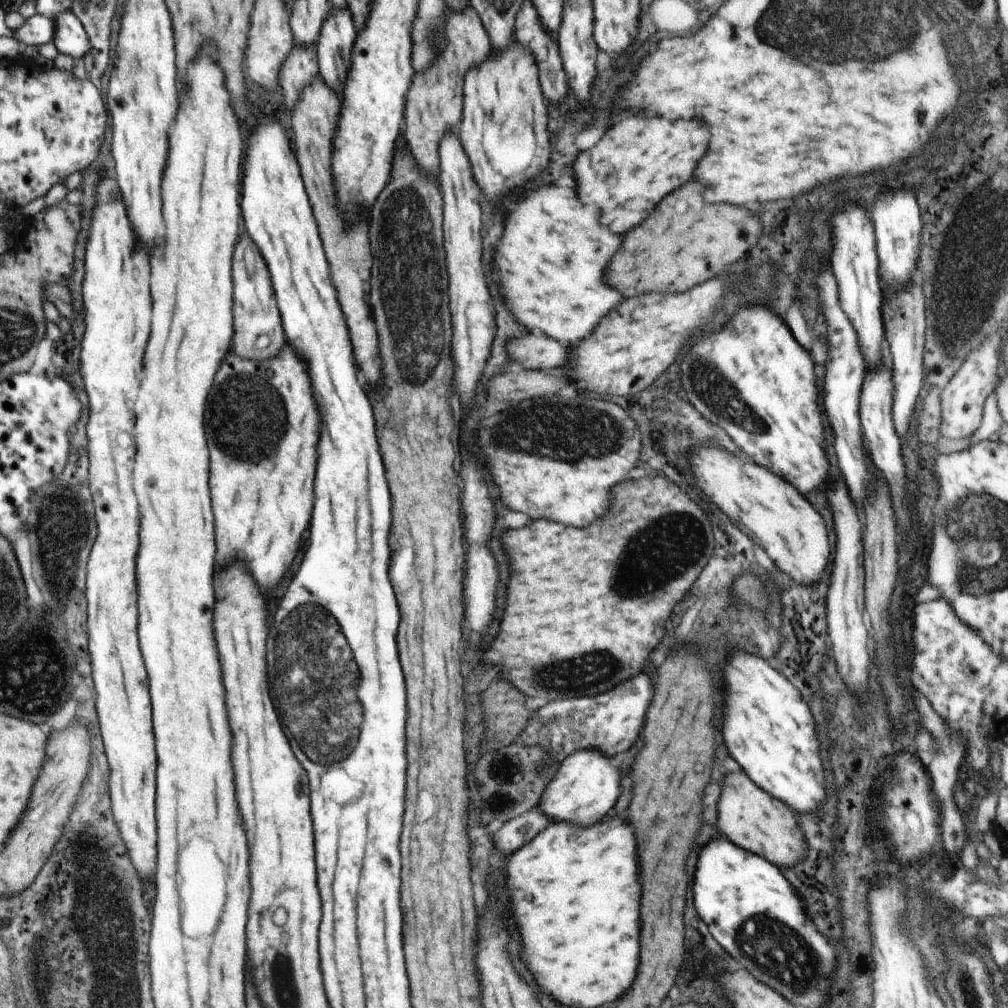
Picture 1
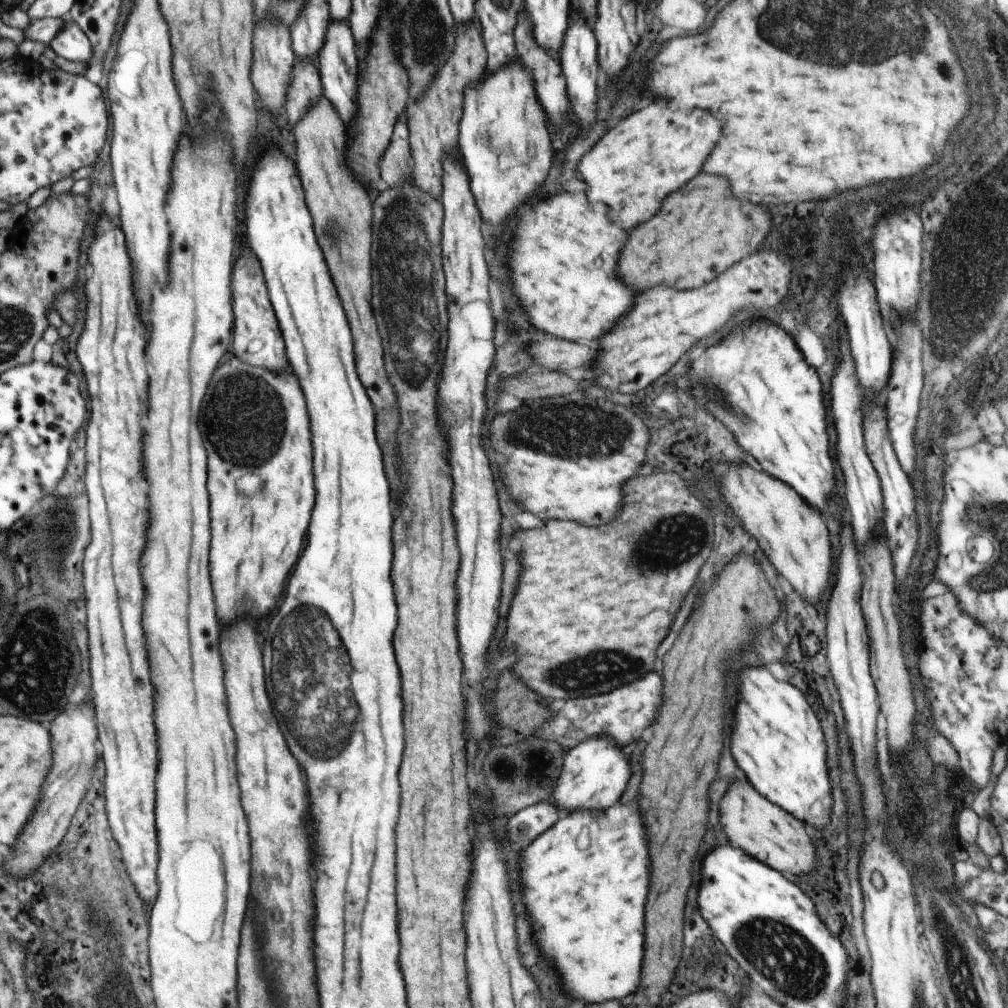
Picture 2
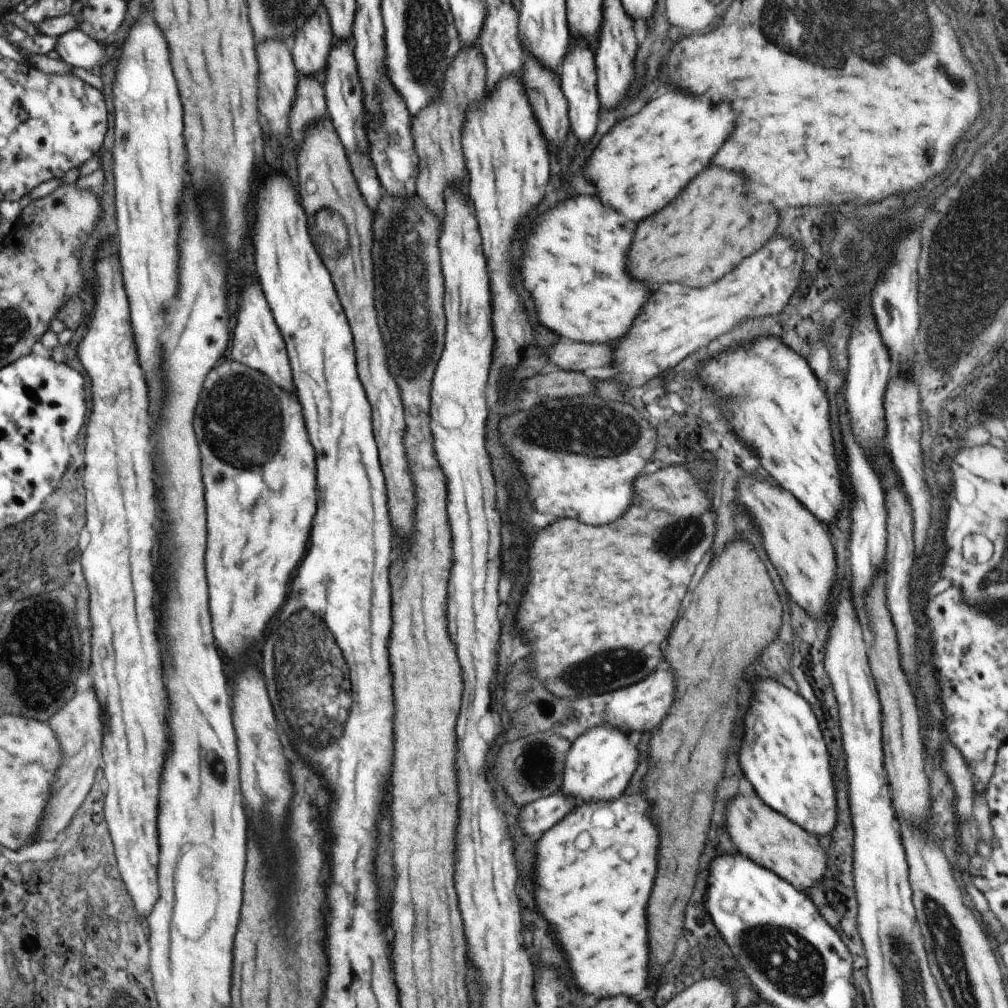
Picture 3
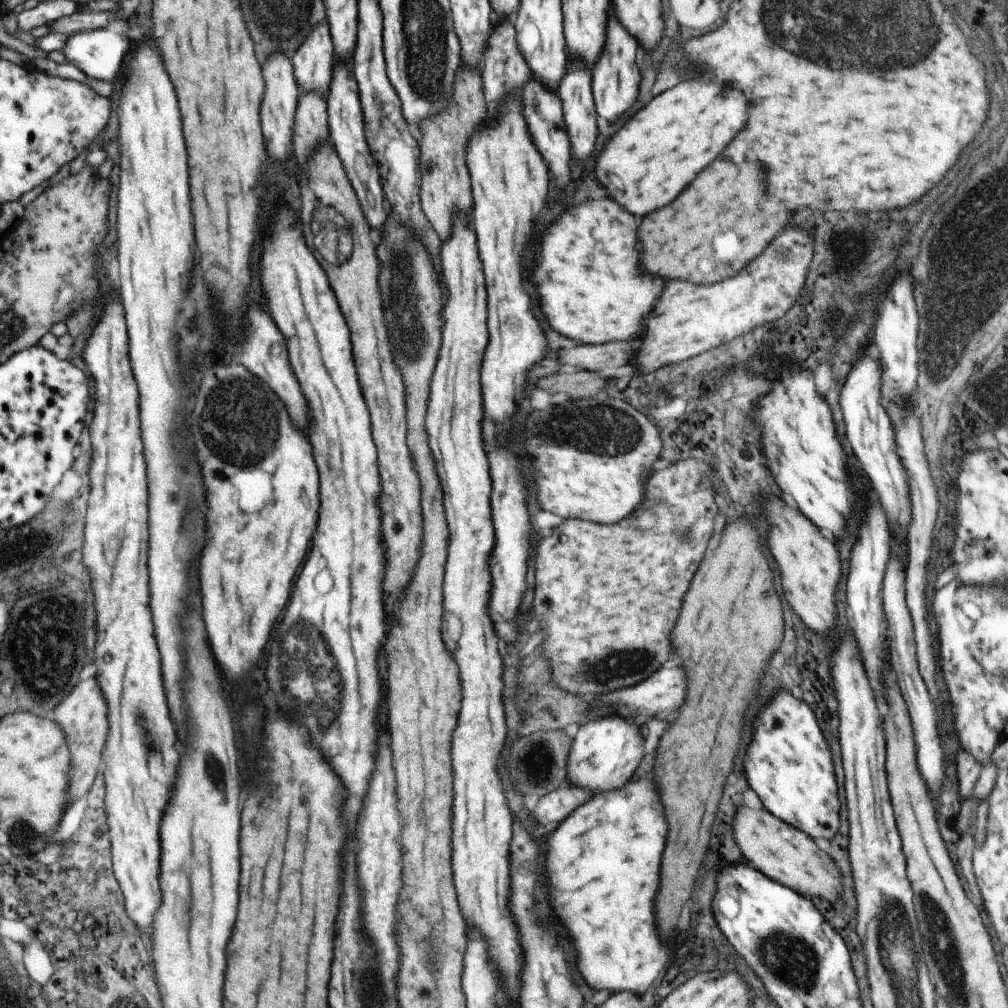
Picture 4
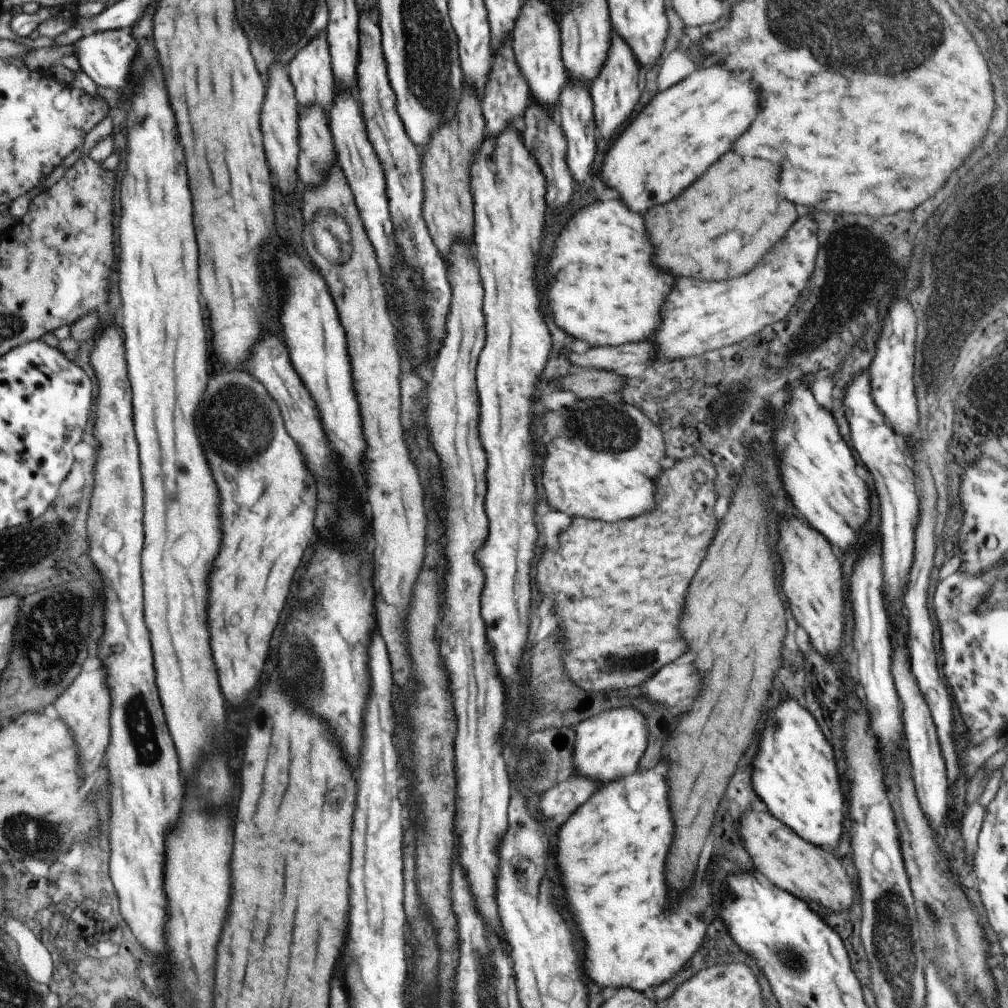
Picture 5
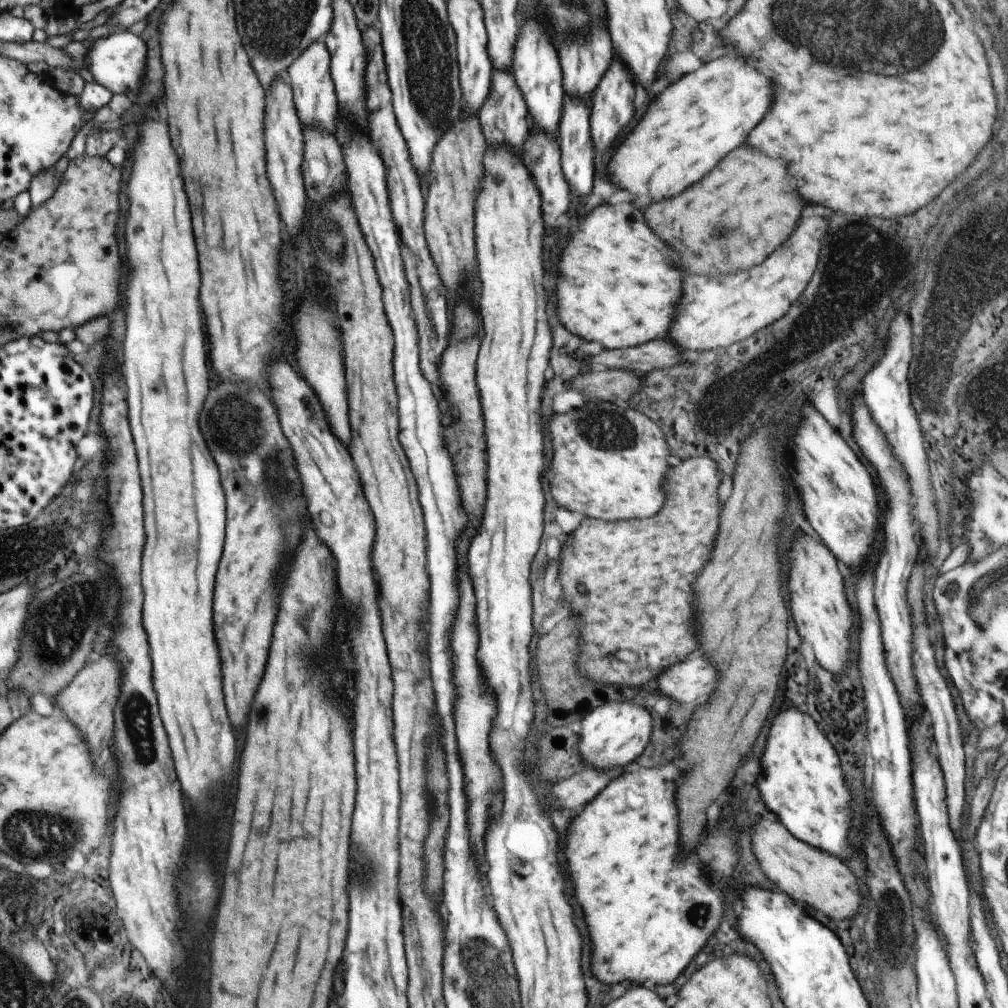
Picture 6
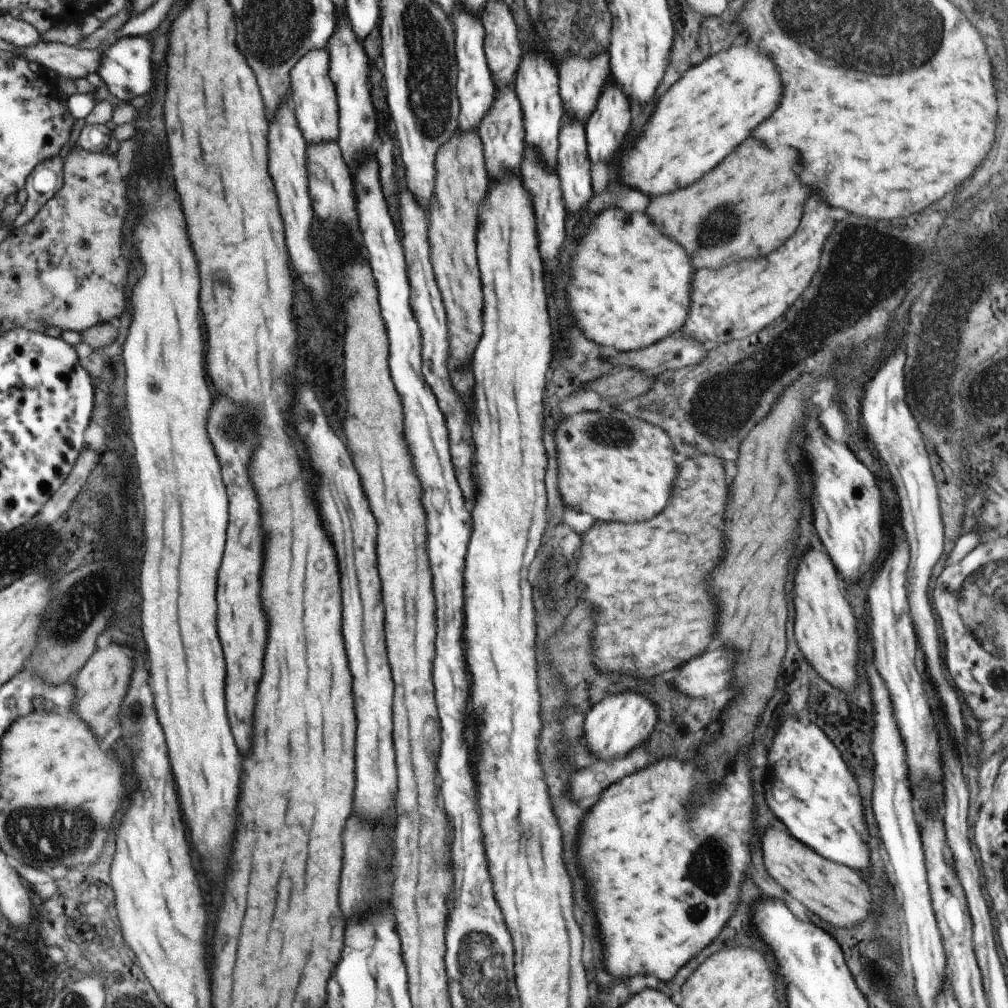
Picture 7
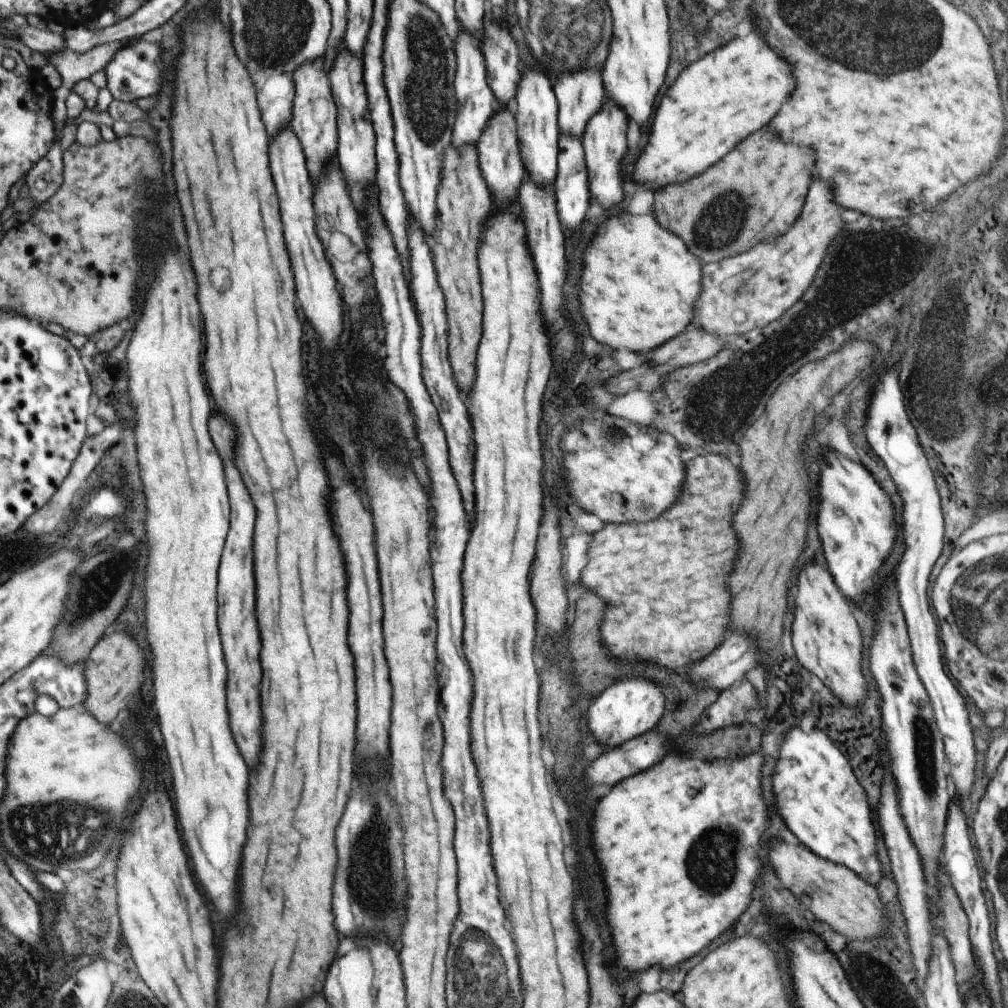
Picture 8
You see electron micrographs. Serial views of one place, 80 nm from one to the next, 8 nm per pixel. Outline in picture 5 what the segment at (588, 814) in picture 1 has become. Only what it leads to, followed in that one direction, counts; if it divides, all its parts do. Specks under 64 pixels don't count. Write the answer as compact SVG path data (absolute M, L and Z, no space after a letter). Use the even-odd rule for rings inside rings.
M612 706L579 722L573 752L573 767L576 769L574 774L601 785L634 774L638 760L642 758L648 744L648 728L642 714L630 706Z

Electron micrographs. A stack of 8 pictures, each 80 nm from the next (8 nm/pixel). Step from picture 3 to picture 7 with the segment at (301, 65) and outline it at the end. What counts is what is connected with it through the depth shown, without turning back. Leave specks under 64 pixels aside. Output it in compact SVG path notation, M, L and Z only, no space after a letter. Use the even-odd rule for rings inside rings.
M326 48L309 50L290 71L291 104L298 128L308 145L318 145L339 138L339 106L336 87L329 78L330 57Z

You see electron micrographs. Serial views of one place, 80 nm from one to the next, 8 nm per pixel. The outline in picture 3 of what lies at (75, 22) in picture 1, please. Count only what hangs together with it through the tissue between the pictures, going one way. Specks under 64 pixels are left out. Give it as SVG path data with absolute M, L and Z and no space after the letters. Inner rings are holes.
M78 27L57 37L55 46L62 62L86 70L90 70L94 64L99 64L102 68L110 59L107 55L109 49L108 45L99 43Z

